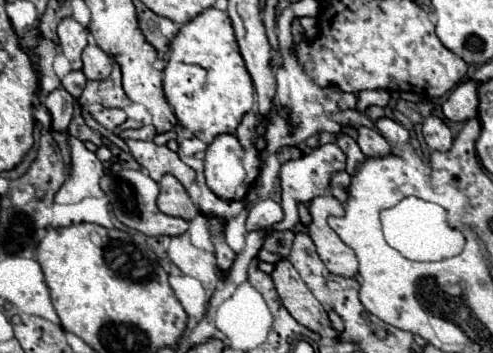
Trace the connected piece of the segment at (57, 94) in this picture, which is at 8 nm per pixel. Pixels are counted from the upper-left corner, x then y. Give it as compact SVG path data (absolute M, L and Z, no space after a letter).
M57 88L47 98L43 98L43 104L47 106L47 110L51 112L51 118L53 118L51 128L55 132L65 132L71 122L71 116L73 116L75 98L69 92L65 92L63 88Z

